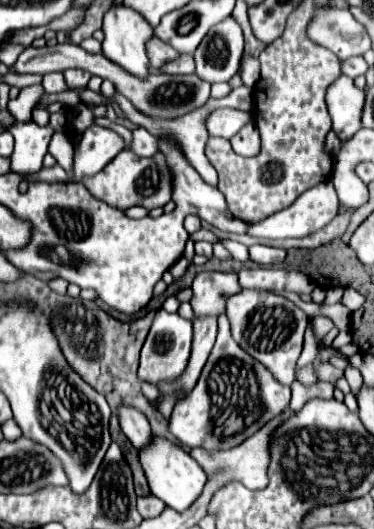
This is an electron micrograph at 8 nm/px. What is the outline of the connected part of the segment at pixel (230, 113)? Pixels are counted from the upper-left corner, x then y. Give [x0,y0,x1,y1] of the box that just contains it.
[208,109,250,139]

